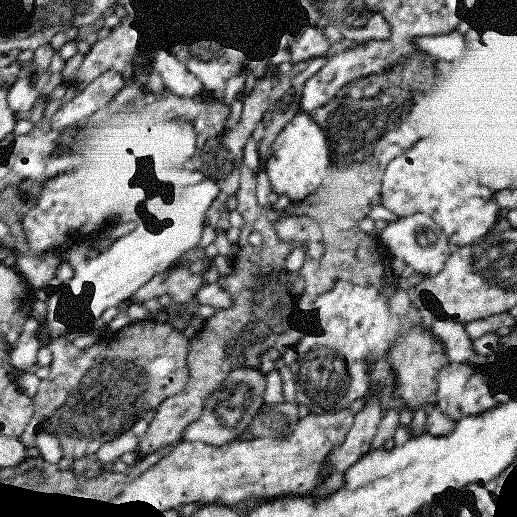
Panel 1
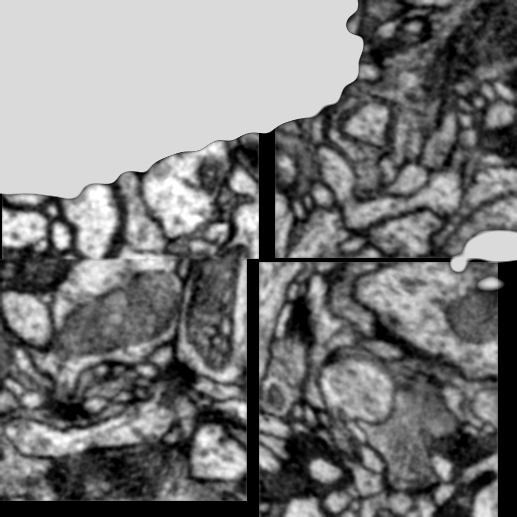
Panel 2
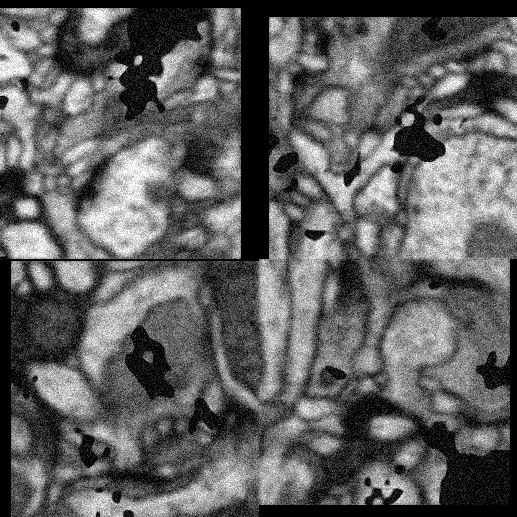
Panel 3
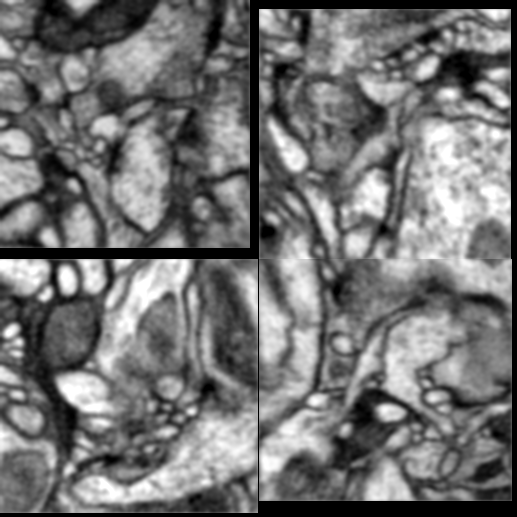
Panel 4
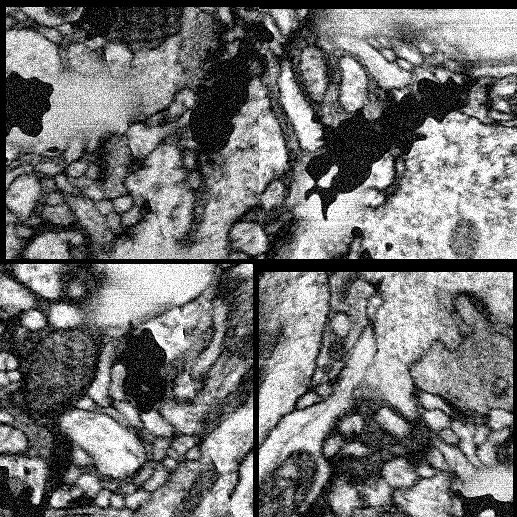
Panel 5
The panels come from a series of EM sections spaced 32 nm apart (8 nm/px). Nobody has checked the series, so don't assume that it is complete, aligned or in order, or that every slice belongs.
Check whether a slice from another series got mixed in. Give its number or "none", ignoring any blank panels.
1

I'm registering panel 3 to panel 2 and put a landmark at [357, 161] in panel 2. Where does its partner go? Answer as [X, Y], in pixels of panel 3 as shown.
[324, 141]

